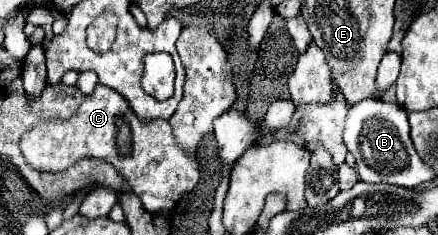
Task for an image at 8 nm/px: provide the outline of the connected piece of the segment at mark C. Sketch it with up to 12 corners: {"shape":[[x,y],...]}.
{"shape":[[106,85],[22,137],[38,171],[112,163],[152,215],[198,183],[166,119]]}

